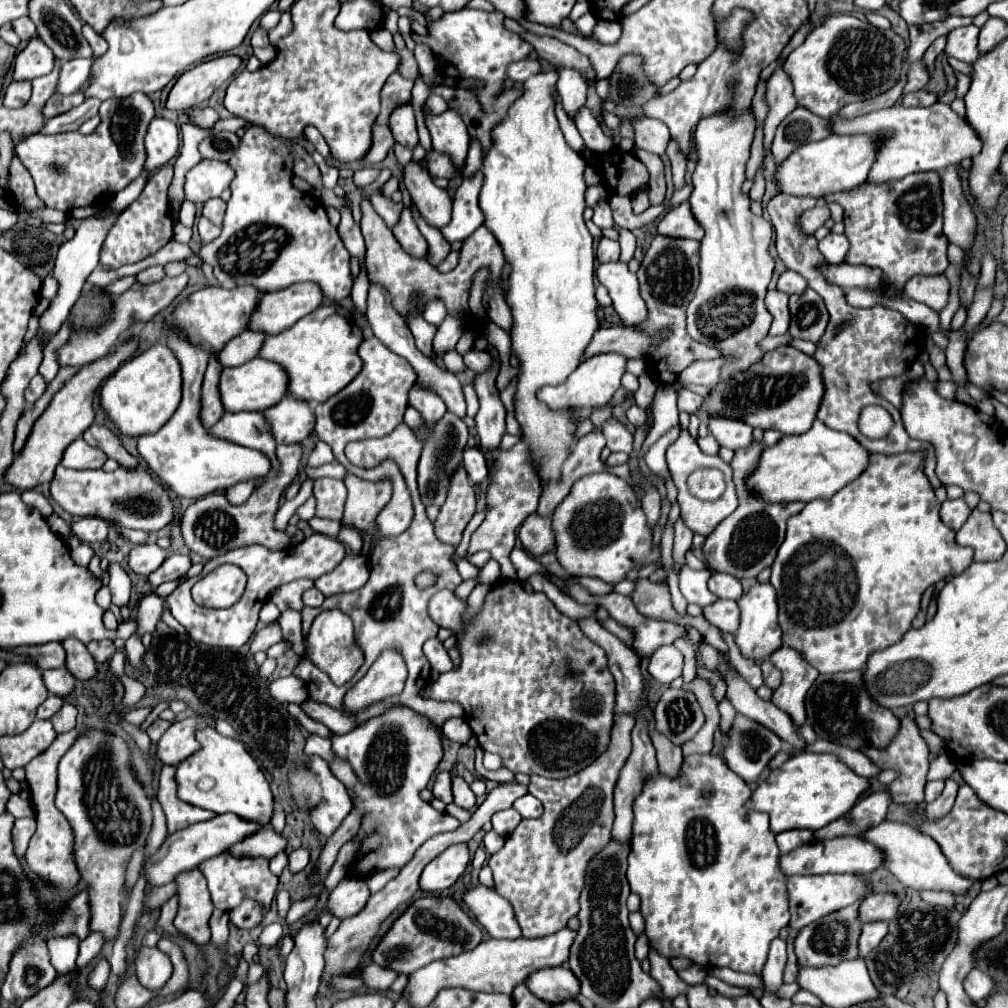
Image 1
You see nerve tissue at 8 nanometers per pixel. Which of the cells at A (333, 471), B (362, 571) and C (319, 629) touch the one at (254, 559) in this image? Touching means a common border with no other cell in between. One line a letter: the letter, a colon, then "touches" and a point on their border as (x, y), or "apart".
A: apart
B: touches (332, 569)
C: apart

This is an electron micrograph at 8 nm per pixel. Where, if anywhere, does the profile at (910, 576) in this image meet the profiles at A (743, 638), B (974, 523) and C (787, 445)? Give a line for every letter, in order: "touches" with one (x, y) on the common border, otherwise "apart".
A: touches (777, 612)
B: touches (964, 546)
C: touches (844, 485)

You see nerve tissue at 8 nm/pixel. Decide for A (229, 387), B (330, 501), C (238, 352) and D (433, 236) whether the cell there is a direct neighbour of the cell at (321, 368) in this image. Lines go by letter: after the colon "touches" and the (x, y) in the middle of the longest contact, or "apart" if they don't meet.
A: touches (282, 366)
B: apart
C: touches (262, 345)
D: apart

